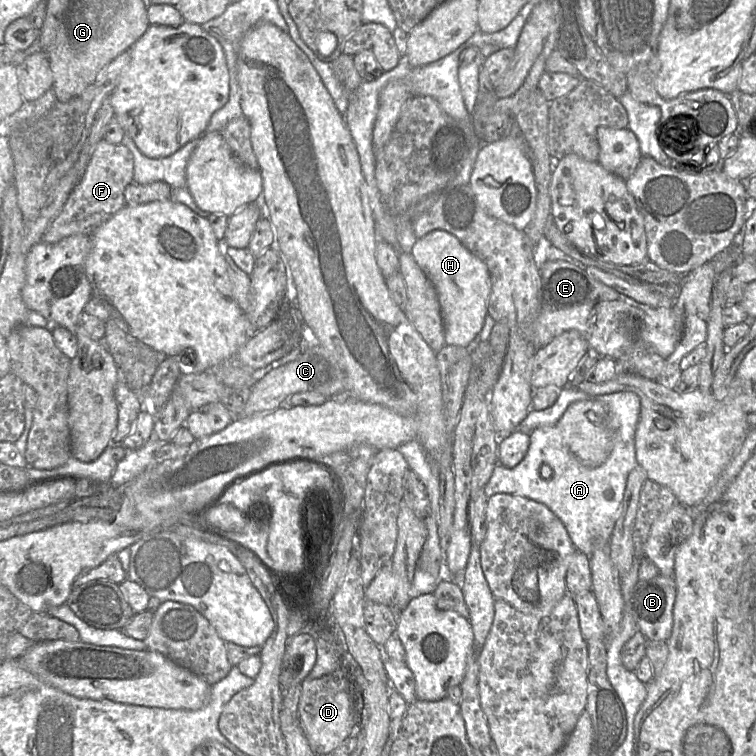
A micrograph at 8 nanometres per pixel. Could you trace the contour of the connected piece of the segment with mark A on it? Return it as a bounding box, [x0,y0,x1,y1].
[484,387,641,557]

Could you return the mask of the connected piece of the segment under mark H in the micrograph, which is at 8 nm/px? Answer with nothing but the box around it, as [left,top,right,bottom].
[412,229,491,346]

